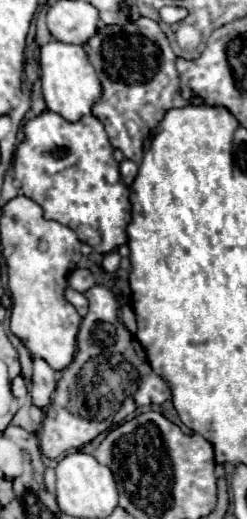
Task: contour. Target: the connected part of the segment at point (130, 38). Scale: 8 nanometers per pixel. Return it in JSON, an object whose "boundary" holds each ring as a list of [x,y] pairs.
{"boundary":[[[140,17],[124,27],[104,25],[98,29],[98,45],[100,47],[96,49],[86,49],[96,75],[102,81],[102,97],[92,107],[92,115],[102,121],[112,147],[120,149],[126,159],[140,163],[142,145],[158,127],[166,111],[186,105],[204,105],[204,101],[200,97],[182,97],[176,55],[156,21]]]}

